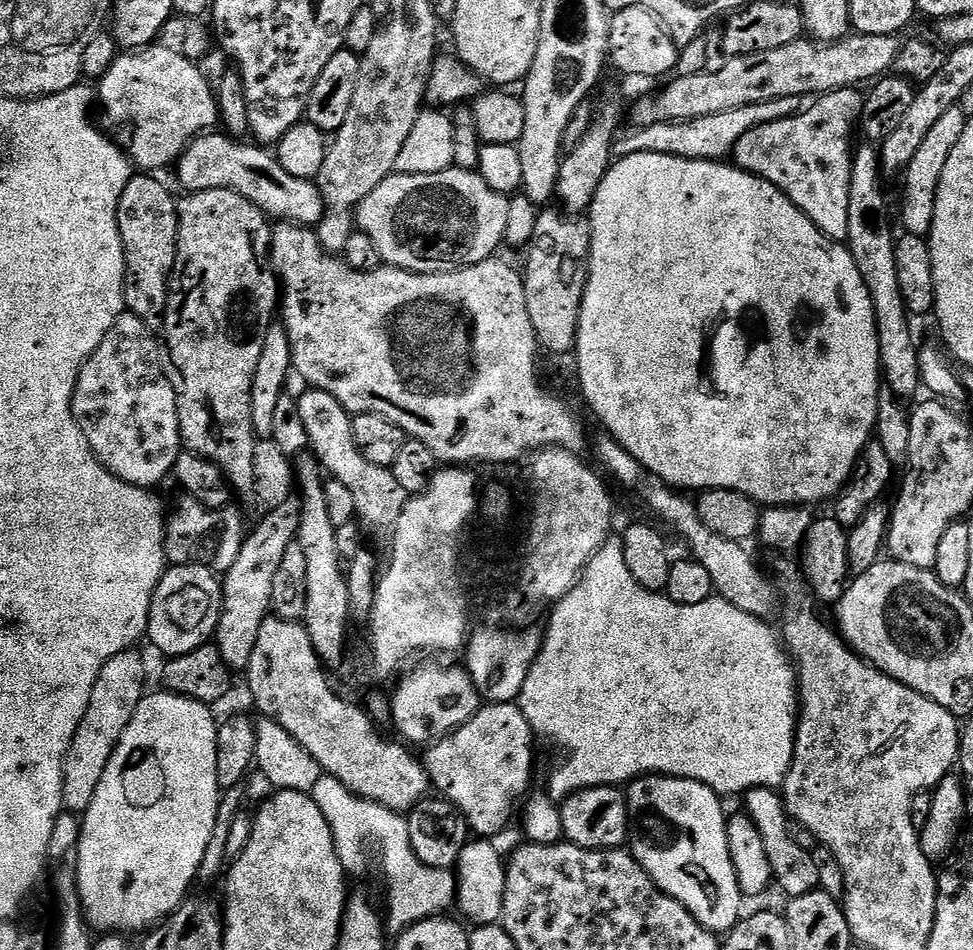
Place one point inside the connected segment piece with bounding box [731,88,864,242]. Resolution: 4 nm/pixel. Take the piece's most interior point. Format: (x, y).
(808, 157)

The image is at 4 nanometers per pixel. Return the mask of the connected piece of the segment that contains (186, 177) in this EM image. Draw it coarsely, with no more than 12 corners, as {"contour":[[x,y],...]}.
{"contour":[[197,136],[174,171],[185,193],[232,188],[273,221],[316,226],[324,197],[260,146]]}

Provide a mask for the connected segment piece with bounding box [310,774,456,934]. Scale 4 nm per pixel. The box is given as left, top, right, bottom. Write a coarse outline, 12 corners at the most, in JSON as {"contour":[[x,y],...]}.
{"contour":[[323,774],[312,792],[349,877],[372,856],[389,933],[447,913],[456,878],[426,866],[407,819]]}

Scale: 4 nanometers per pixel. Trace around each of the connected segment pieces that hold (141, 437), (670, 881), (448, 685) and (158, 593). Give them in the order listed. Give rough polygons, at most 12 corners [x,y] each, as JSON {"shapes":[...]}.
{"shapes":[[[125,311],[82,366],[72,413],[122,482],[169,479],[174,386]],[[627,785],[632,856],[707,932],[740,923],[710,786]],[[463,667],[420,668],[391,693],[395,731],[431,745],[482,707]],[[201,564],[169,567],[147,639],[165,657],[215,637],[222,584]]]}

